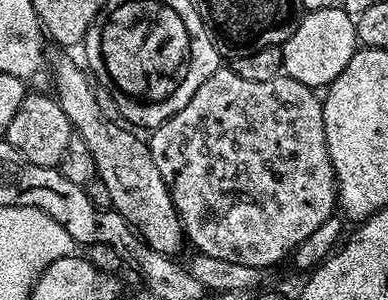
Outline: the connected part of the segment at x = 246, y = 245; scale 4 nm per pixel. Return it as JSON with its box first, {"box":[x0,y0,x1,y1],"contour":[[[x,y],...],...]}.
{"box":[149,66,336,270],"contour":[[[221,66],[203,83],[197,94],[193,94],[193,98],[189,98],[189,102],[185,102],[185,106],[177,110],[177,114],[170,116],[150,133],[149,143],[153,162],[157,162],[157,170],[161,170],[161,178],[165,178],[167,189],[173,198],[184,237],[189,241],[190,247],[192,244],[192,249],[208,252],[213,258],[257,262],[260,269],[266,270],[281,263],[283,259],[286,261],[295,248],[336,211],[335,175],[333,162],[329,158],[329,146],[325,142],[322,99],[317,95],[316,89],[305,86],[286,74],[269,78],[269,82],[249,82],[229,66]]]}

